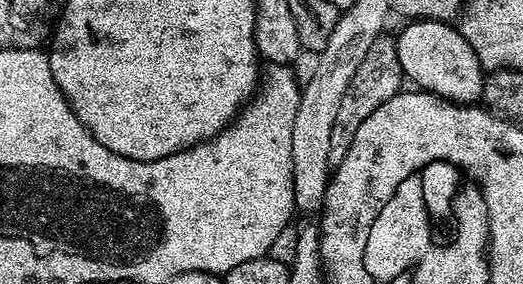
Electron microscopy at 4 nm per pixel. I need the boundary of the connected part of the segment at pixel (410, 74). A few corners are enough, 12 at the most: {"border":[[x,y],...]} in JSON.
{"border":[[452,22],[395,35],[402,76],[452,103],[481,99],[475,49]]}

